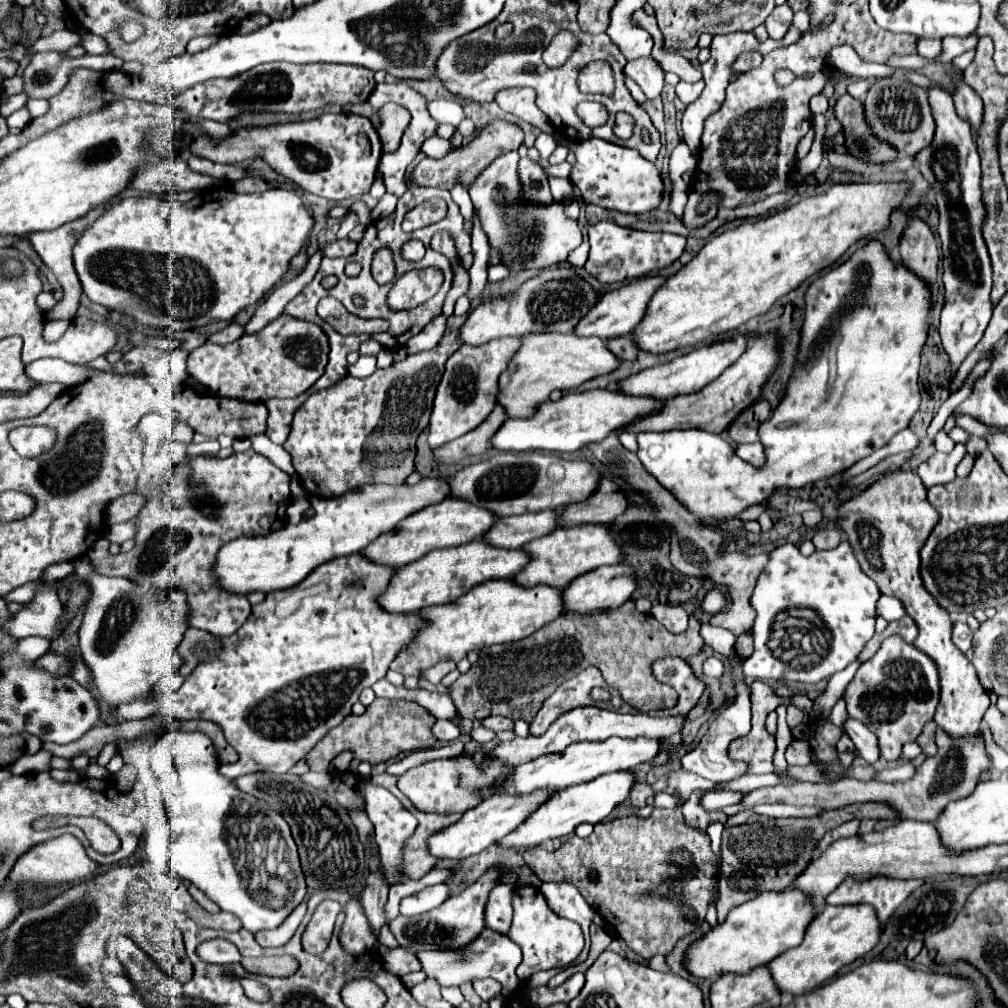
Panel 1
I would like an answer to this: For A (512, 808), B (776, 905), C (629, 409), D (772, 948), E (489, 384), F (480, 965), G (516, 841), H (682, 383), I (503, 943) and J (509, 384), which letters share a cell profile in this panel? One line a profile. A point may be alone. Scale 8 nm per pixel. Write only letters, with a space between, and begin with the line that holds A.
A
B D
C
E
F I
G
H
J

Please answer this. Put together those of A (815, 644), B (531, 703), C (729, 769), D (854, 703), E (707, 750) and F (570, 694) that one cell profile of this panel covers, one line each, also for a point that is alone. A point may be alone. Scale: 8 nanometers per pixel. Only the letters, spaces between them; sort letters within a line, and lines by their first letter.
A
B
C E
D
F

